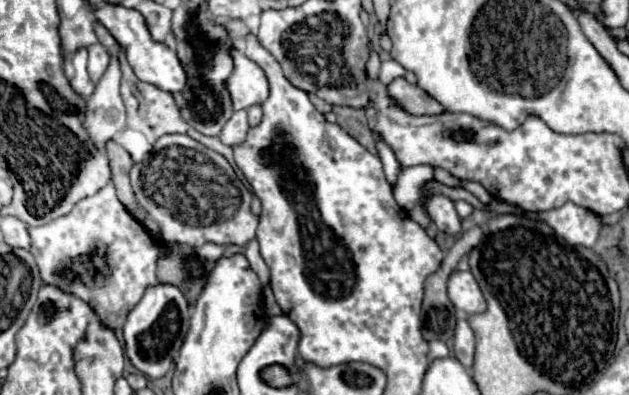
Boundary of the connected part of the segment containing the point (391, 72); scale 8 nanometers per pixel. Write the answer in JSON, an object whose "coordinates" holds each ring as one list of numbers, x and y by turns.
{"coordinates":[[387,60,387,62,381,62,381,70,379,70,379,80,383,84,389,84,391,80,399,78,399,76,405,76,405,68,395,62,395,60]]}

